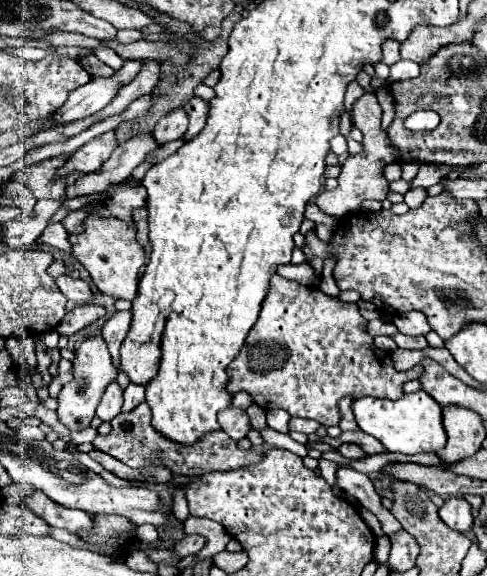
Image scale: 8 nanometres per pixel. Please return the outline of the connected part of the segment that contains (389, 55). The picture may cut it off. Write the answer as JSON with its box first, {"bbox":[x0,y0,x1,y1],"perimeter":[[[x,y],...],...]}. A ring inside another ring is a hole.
{"bbox":[383,41,401,65],"perimeter":[[[385,41],[383,43],[383,63],[385,65],[393,65],[399,61],[399,47],[401,43],[399,41]]]}

